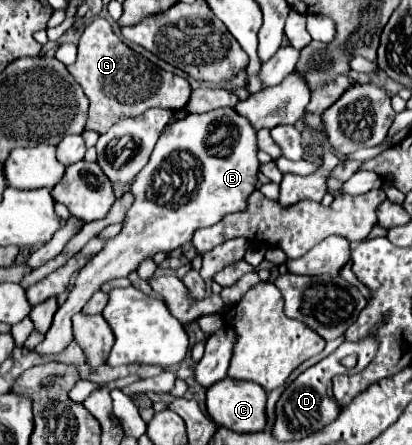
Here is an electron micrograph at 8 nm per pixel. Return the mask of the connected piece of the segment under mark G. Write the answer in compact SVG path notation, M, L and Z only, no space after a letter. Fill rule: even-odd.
M96 17L86 25L78 41L76 61L66 69L76 79L76 83L82 85L84 93L90 99L88 121L84 129L96 131L100 135L106 133L114 121L124 117L138 117L150 107L162 107L170 111L184 109L192 93L190 83L184 77L160 69L124 45L120 37L114 35L110 23L102 17Z

